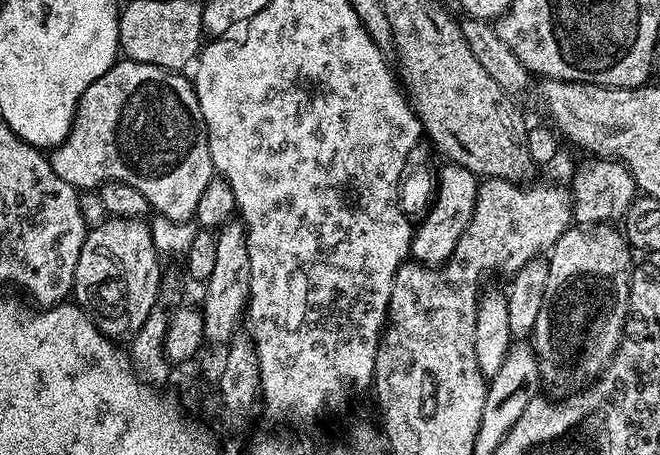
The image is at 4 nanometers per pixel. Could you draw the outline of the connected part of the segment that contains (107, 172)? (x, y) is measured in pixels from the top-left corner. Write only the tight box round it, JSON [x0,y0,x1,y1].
[50,58,214,224]

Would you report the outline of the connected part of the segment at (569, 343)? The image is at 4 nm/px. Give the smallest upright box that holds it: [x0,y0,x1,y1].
[530,224,632,398]

